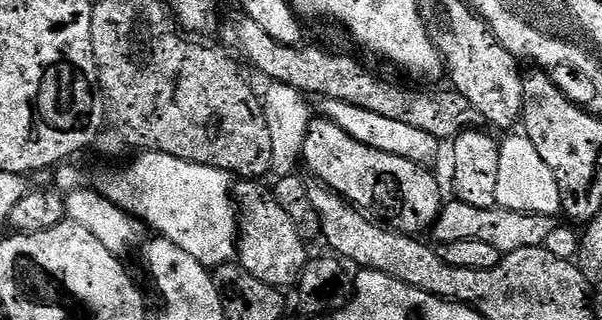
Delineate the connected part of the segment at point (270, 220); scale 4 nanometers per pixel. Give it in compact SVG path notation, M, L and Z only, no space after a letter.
M244 180L234 190L238 211L238 262L250 272L250 276L262 280L262 284L288 288L308 265L309 247L304 238L298 236L298 228L294 228L282 204L278 204L275 193L271 189L263 190L260 185L256 180Z

